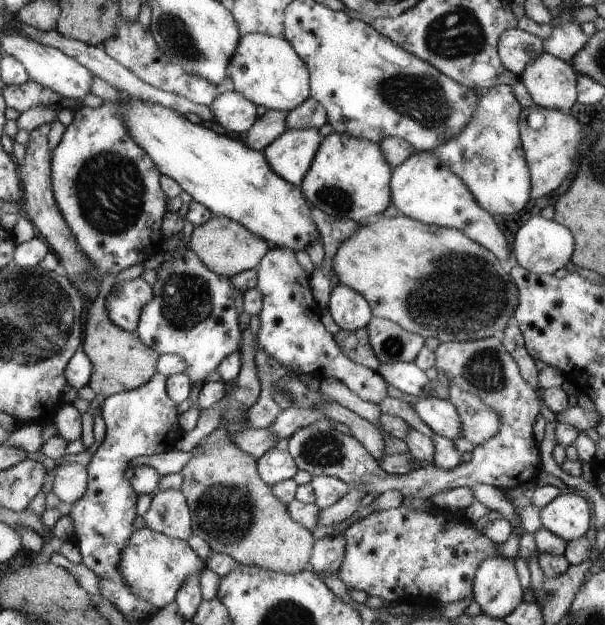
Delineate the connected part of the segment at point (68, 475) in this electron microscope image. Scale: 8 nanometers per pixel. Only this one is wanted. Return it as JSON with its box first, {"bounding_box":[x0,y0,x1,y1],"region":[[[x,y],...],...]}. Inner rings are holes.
{"bounding_box":[52,462,88,504],"region":[[[66,462],[55,469],[52,492],[59,501],[76,504],[88,492],[88,468],[79,462]]]}

